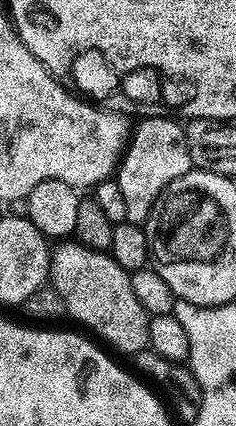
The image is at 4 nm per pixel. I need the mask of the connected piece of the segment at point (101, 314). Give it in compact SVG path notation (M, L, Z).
M65 240L52 247L49 276L53 289L59 292L59 296L63 296L66 315L70 319L73 317L79 325L86 326L86 328L81 327L86 331L94 330L98 334L96 337L102 343L110 342L115 349L122 350L123 353L130 354L130 356L136 356L149 345L149 319L151 316L143 308L143 304L139 304L139 299L131 288L129 275L130 271L123 269L108 253L87 248L76 240Z

